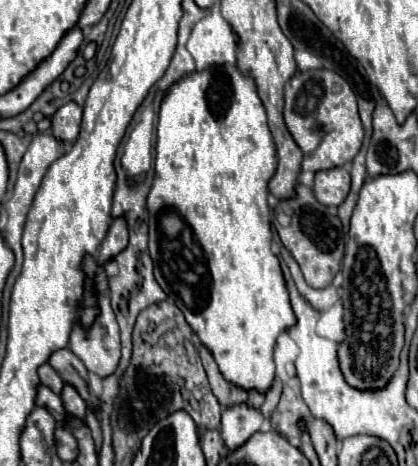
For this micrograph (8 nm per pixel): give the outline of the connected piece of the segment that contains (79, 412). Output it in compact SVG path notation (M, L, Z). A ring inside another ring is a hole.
M65 382L63 390L61 390L61 400L63 400L65 410L67 410L71 416L85 418L87 404L85 404L85 400L79 396L79 392L77 392L77 388L75 388L75 386L71 386L71 384L67 384L67 382Z

